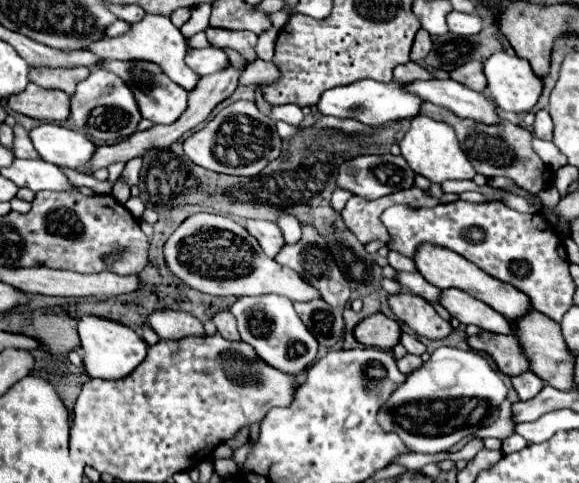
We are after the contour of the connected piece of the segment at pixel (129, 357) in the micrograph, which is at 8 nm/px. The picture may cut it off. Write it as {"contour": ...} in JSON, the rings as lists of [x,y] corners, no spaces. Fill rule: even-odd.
{"contour":[[[86,315],[78,323],[78,333],[82,341],[84,369],[88,377],[122,379],[124,375],[130,375],[146,357],[146,343],[142,341],[142,337],[130,327],[112,323],[108,319],[96,319],[92,315]]]}

